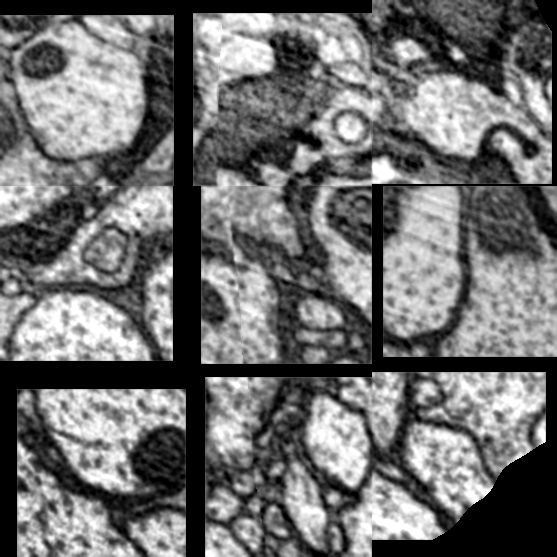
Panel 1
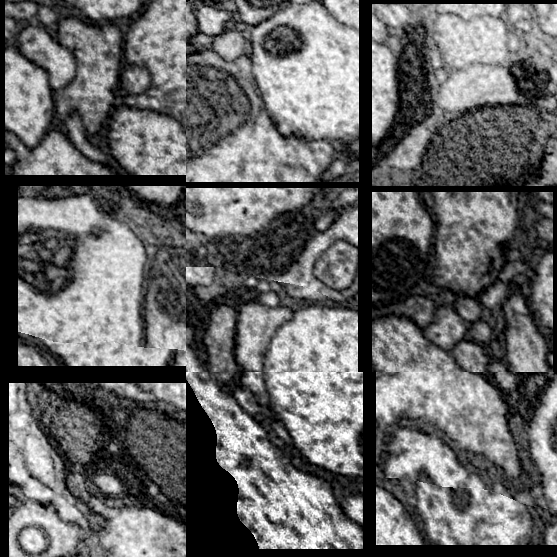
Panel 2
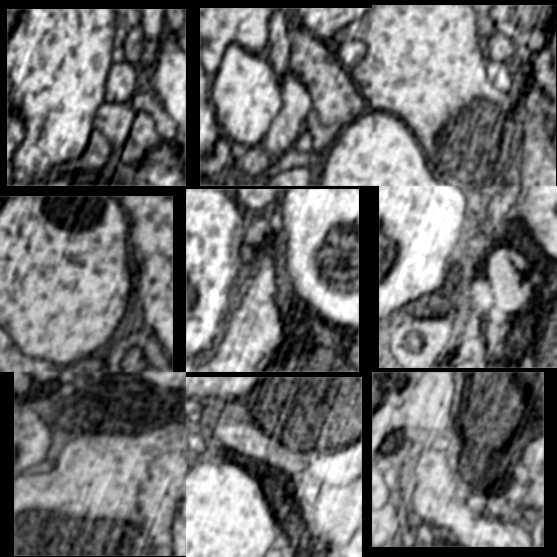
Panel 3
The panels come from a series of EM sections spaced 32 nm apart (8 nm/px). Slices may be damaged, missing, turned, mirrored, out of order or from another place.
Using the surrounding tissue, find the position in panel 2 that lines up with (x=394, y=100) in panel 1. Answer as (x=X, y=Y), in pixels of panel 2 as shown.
(x=89, y=532)

